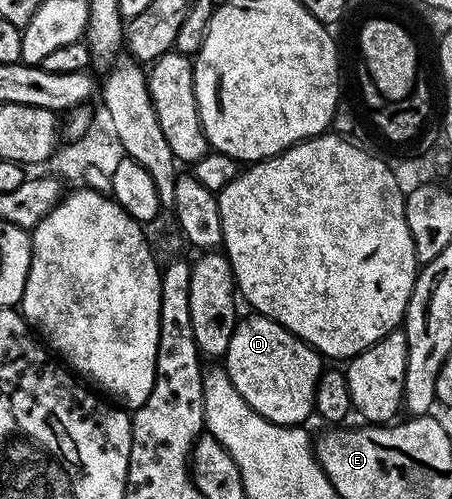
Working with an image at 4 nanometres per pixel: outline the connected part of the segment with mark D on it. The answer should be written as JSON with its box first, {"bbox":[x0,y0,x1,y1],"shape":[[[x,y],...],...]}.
{"bbox":[225,315,325,425],"shape":[[[250,315],[236,323],[233,338],[229,338],[225,357],[229,378],[233,378],[237,394],[271,424],[302,425],[303,419],[315,411],[315,391],[325,371],[324,357],[268,316]]]}

